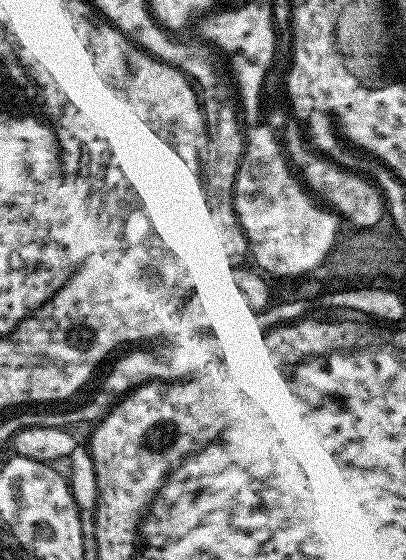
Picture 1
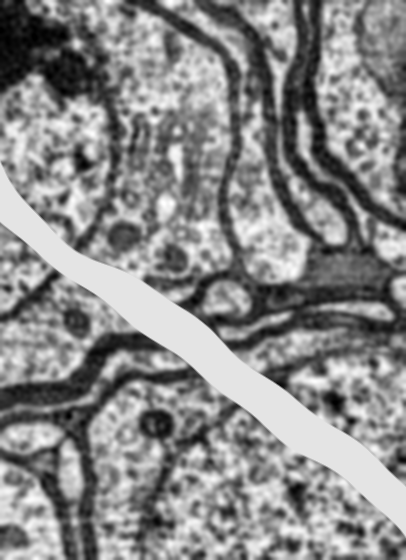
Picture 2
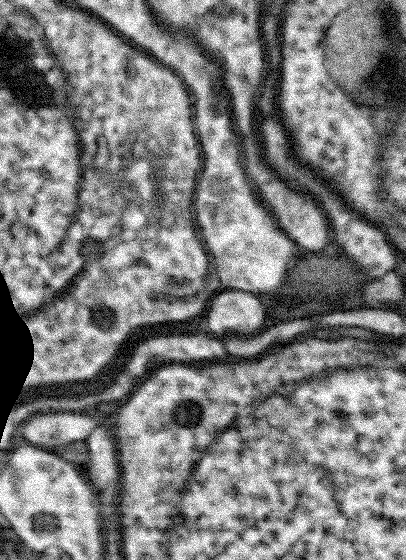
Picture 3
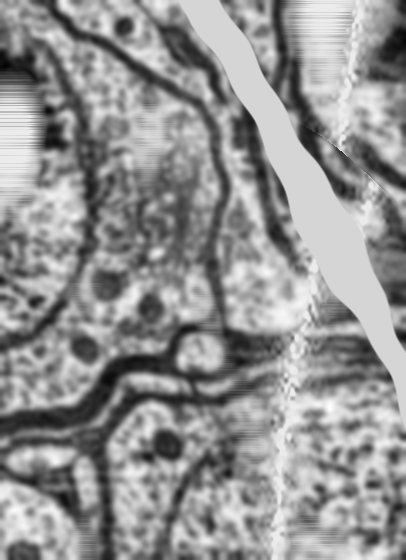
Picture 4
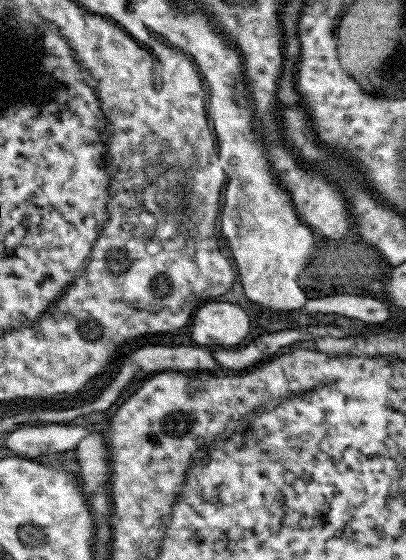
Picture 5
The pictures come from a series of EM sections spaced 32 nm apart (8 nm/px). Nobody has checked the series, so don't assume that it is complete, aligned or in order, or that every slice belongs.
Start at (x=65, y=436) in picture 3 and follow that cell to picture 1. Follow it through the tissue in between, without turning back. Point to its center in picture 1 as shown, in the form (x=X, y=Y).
(x=42, y=443)

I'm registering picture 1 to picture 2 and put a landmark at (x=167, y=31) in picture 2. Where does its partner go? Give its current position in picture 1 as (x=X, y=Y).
(x=125, y=49)

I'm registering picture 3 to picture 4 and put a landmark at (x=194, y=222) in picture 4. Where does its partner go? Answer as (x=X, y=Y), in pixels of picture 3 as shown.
(x=172, y=191)

